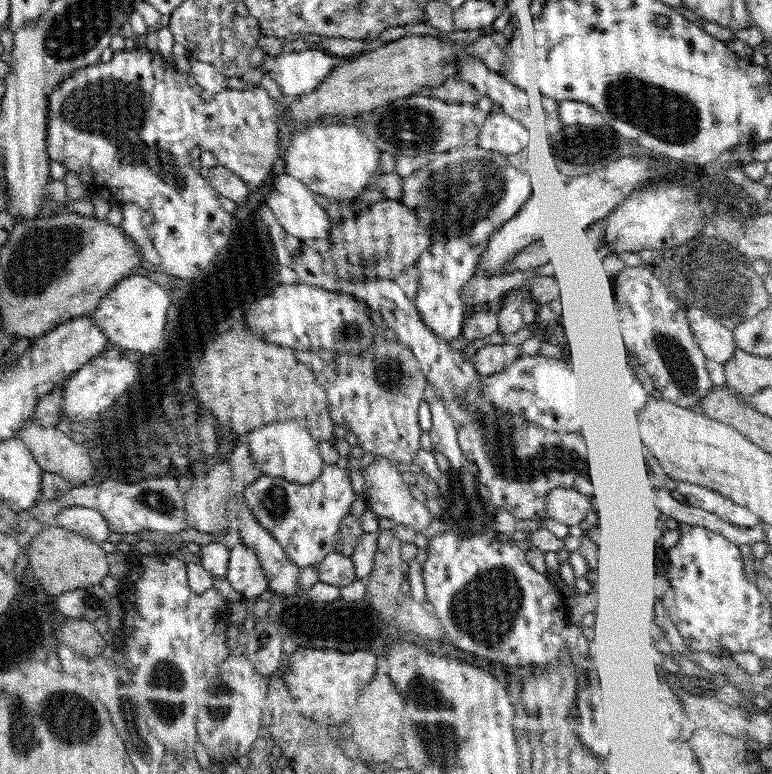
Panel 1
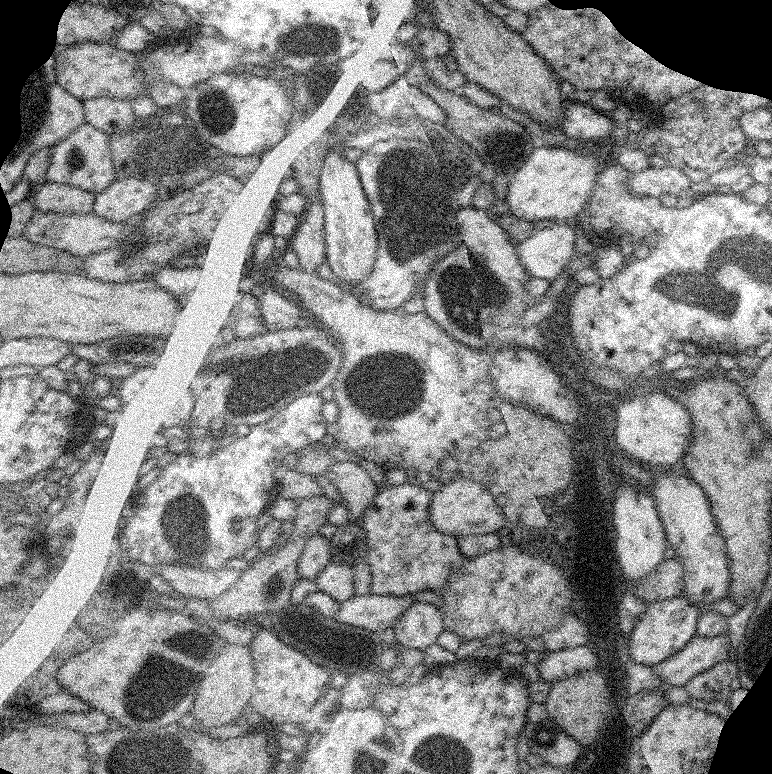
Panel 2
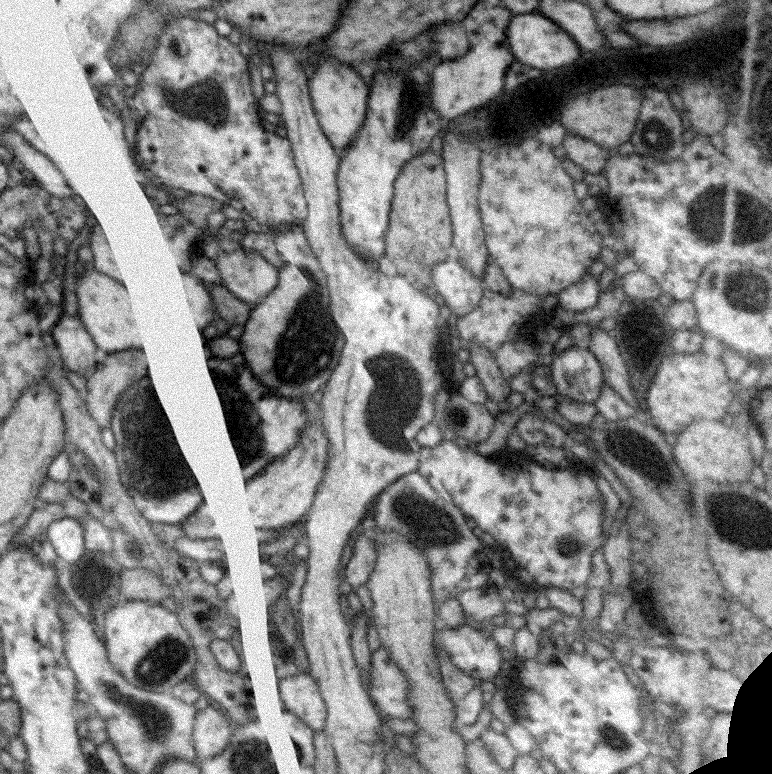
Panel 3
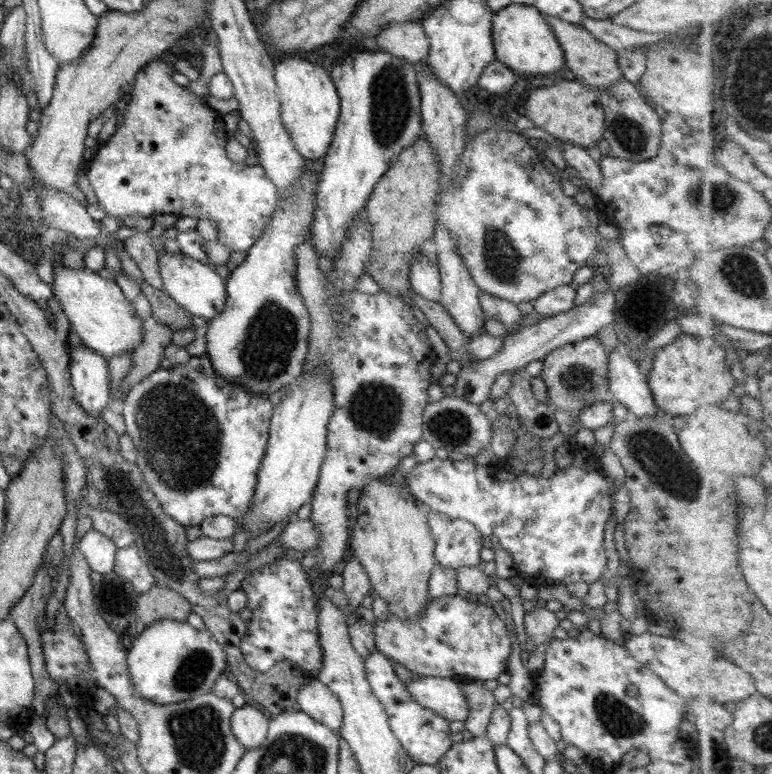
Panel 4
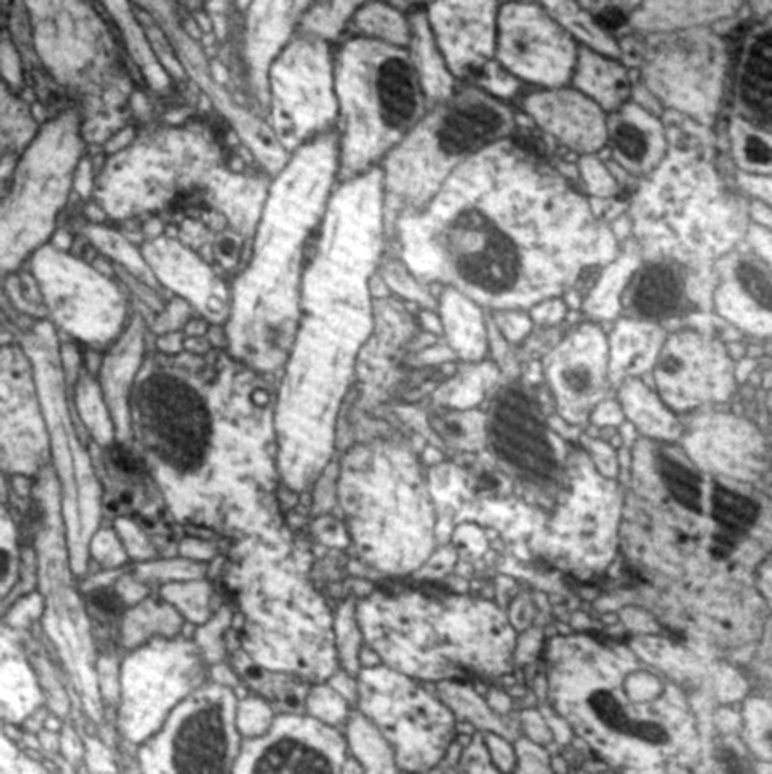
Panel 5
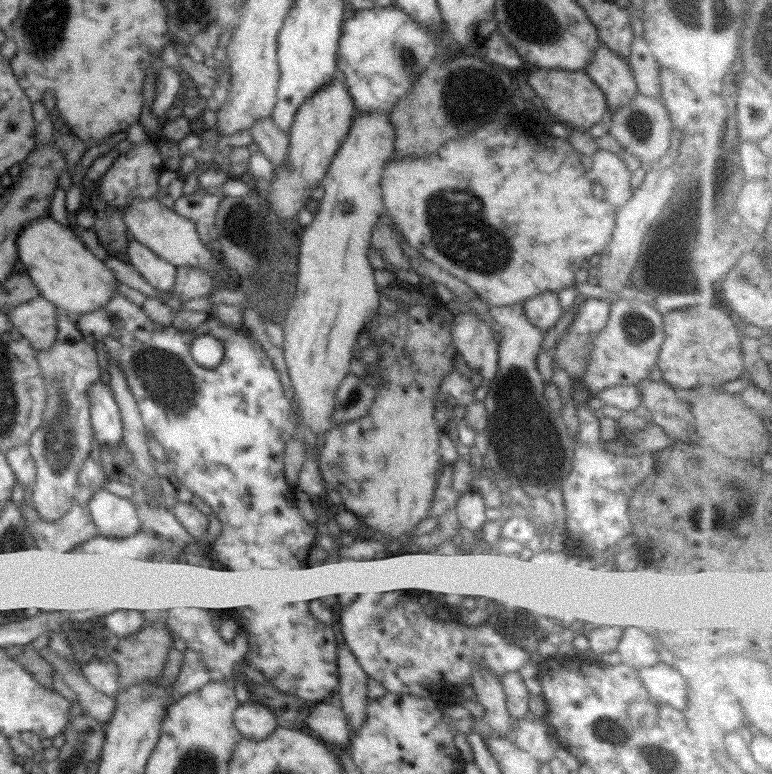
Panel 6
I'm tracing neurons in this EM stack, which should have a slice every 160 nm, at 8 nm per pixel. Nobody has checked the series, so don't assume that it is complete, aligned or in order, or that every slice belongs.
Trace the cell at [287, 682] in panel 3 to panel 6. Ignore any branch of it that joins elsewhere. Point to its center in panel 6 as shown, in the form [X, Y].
[327, 724]

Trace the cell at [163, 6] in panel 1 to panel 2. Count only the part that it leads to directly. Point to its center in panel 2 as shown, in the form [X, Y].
[758, 124]

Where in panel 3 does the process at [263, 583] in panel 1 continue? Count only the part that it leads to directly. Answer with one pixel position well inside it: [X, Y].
[583, 295]

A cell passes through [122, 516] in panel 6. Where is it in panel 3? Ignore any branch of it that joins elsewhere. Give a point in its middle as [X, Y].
[66, 536]

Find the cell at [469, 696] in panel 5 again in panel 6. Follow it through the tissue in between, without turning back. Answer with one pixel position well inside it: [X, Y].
[516, 766]

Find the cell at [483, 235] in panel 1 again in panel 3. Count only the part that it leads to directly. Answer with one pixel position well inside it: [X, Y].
[173, 447]

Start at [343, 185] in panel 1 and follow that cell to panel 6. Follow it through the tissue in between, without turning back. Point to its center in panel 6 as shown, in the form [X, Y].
[67, 276]

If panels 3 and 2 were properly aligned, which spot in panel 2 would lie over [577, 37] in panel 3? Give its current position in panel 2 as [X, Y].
[650, 674]

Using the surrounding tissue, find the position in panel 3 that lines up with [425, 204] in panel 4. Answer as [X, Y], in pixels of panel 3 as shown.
[445, 196]

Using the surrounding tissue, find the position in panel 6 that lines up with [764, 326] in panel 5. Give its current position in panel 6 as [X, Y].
[764, 309]

